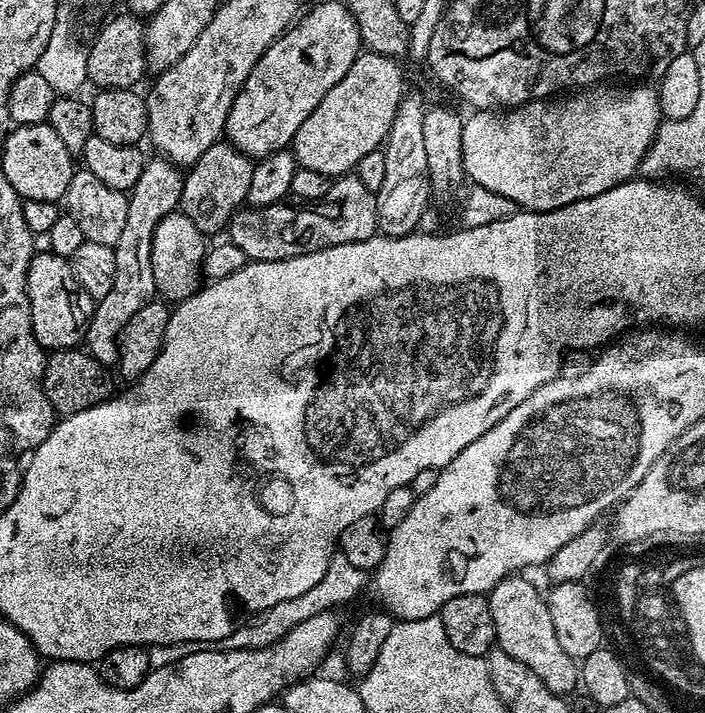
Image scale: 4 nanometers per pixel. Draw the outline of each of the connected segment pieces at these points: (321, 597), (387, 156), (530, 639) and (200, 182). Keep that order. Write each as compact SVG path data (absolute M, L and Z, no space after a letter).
M337 554L332 557L322 582L317 582L311 590L306 590L306 594L298 594L298 598L290 598L286 602L278 602L278 606L270 606L259 618L249 619L237 626L225 640L206 642L203 645L198 642L153 644L147 649L148 667L154 669L170 666L170 662L178 662L178 658L186 658L186 654L198 654L202 651L202 648L203 650L214 650L216 648L219 652L225 652L228 648L230 650L271 648L274 642L278 642L286 634L290 634L290 630L294 630L294 626L298 626L298 622L306 622L306 618L314 618L314 614L339 609L339 604L350 603L363 588L365 591L369 584L369 573L358 570L358 566L353 566L344 556Z
M407 91L394 114L387 139L382 145L384 153L383 182L374 194L377 231L386 237L404 237L417 231L422 214L429 209L432 187L423 137L427 105L420 93Z
M513 574L502 578L487 593L490 615L496 623L496 644L510 658L518 658L525 666L530 666L550 690L554 690L560 696L567 697L568 692L578 688L578 664L562 650L558 643L558 637L554 635L554 621L550 618L548 601L543 591L539 592L530 581L527 575Z
M226 140L216 141L185 173L179 211L205 236L220 233L247 201L254 162Z

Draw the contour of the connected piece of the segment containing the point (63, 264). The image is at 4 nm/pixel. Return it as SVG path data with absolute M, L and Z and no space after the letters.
M50 250L37 251L28 267L28 297L32 315L32 333L45 350L80 348L85 343L88 320L92 316L94 301L74 278L71 263Z

